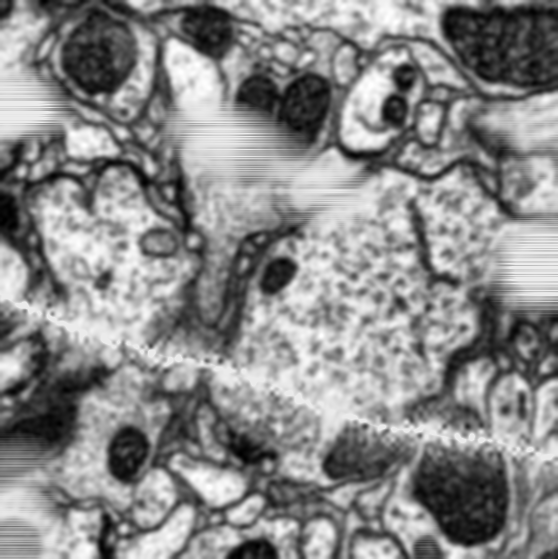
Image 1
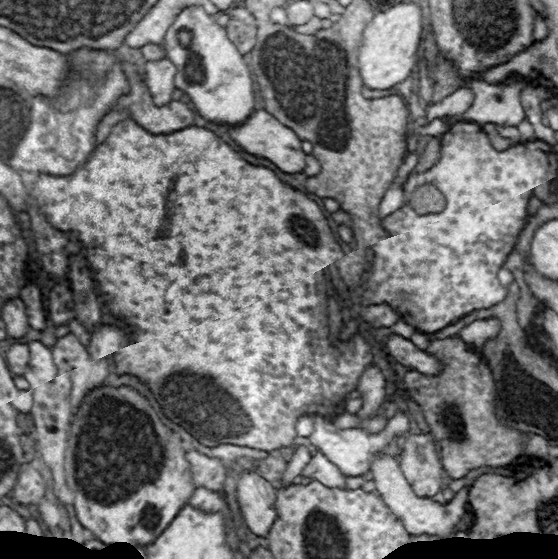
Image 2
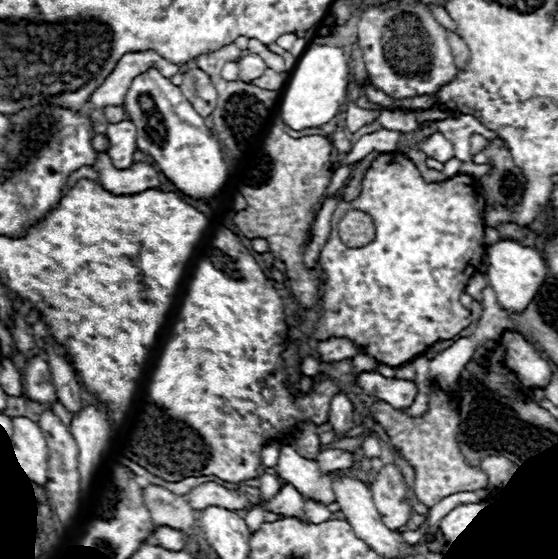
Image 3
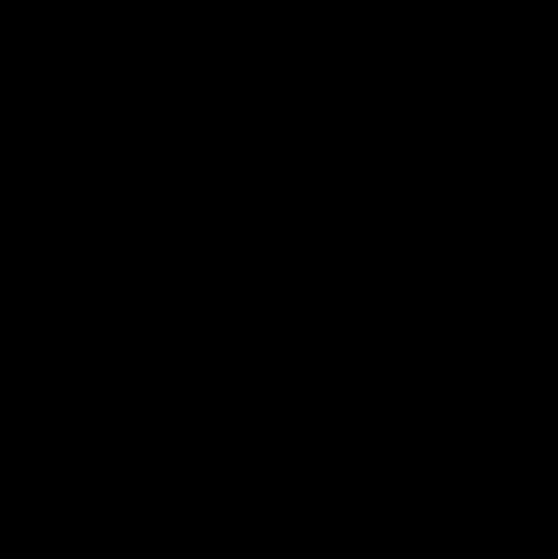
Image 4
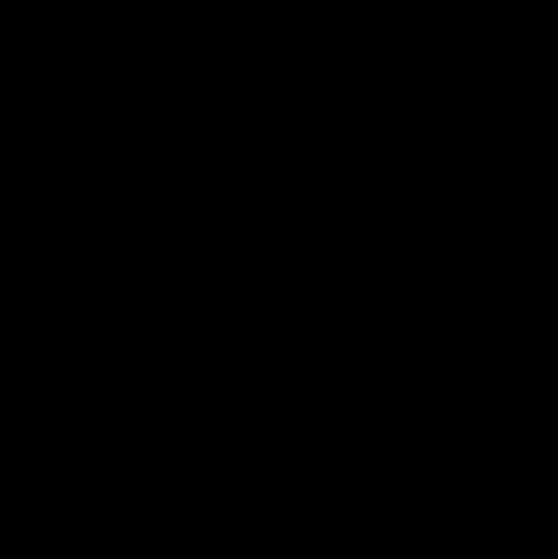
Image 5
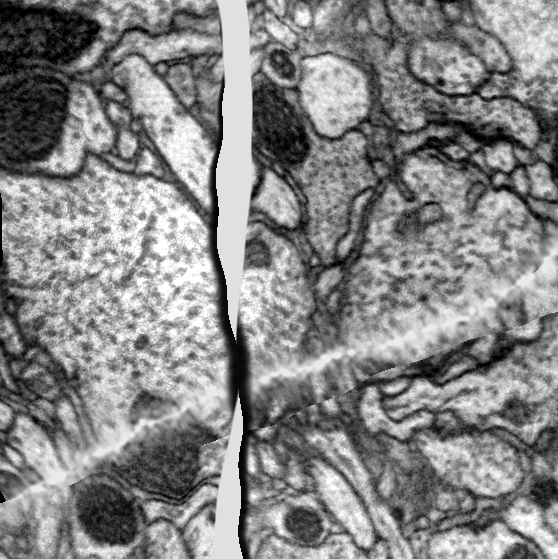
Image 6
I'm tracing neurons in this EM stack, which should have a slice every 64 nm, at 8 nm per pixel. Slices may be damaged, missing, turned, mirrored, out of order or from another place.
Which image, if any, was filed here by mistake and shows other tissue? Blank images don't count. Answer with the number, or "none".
none

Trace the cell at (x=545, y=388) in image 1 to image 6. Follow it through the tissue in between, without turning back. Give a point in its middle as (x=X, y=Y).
(x=36, y=447)

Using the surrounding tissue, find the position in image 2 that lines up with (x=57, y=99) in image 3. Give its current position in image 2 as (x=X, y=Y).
(x=100, y=35)

